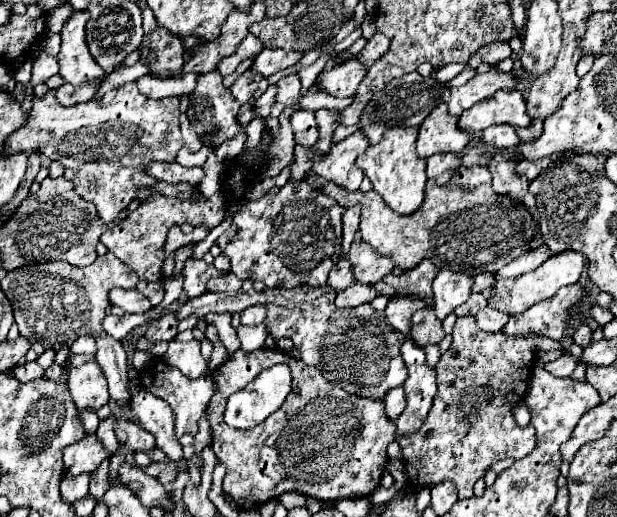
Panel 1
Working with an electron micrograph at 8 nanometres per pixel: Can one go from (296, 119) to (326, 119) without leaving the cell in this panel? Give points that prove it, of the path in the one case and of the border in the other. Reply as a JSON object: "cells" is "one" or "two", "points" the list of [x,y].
{"cells":"two","points":[[311,148],[317,143],[319,137],[319,131],[317,130],[314,112]]}

